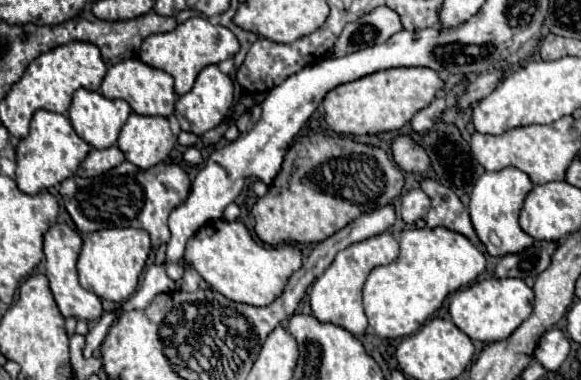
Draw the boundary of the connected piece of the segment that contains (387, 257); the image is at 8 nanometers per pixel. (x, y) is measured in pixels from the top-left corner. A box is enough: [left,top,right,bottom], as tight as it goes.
[310,232,398,336]

